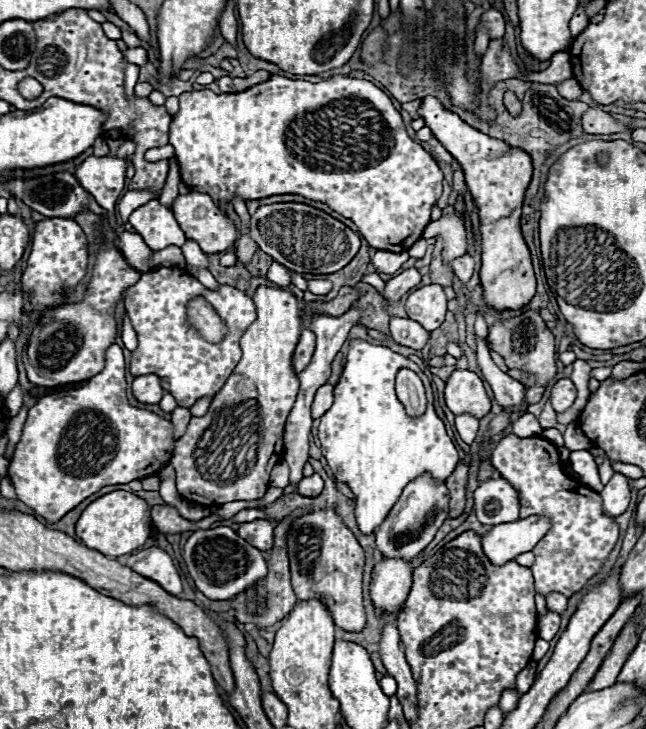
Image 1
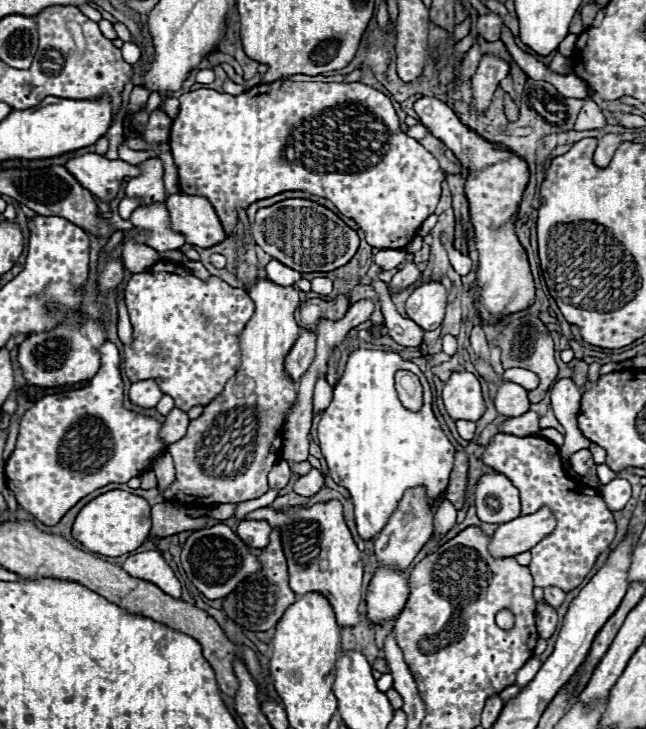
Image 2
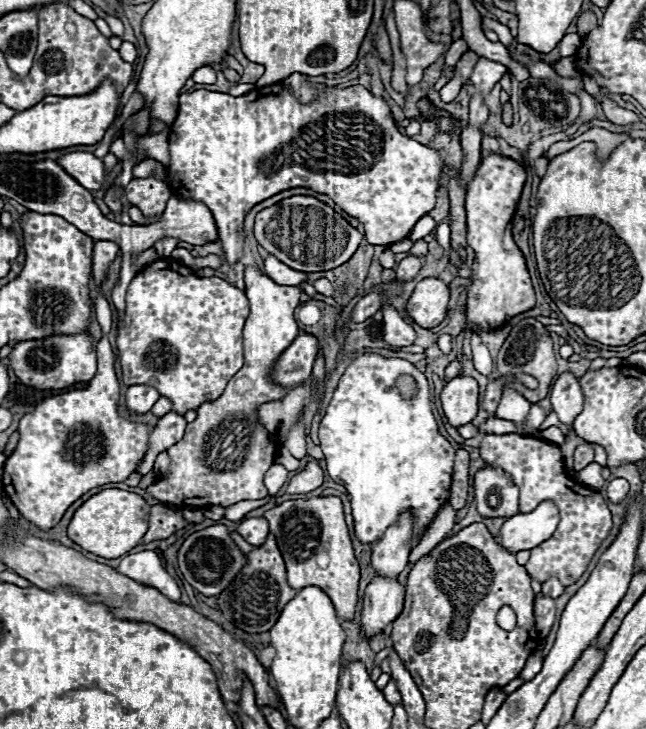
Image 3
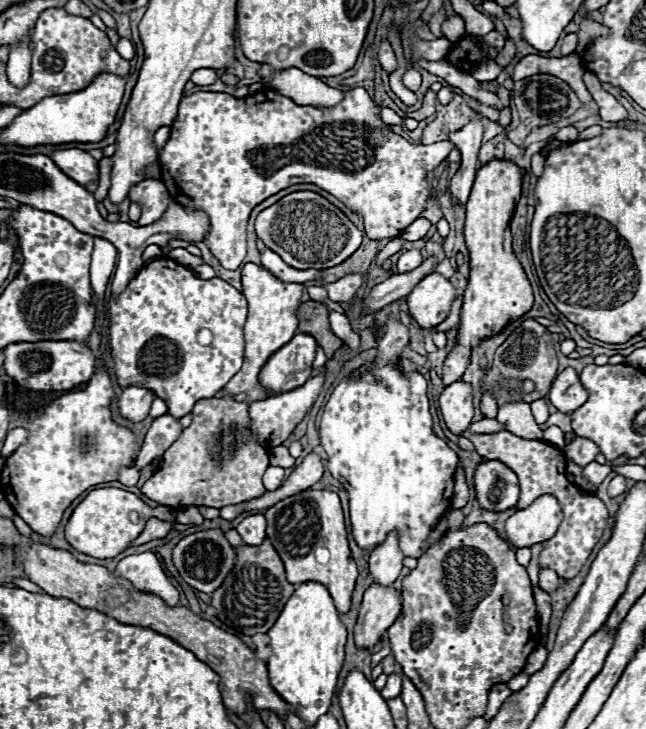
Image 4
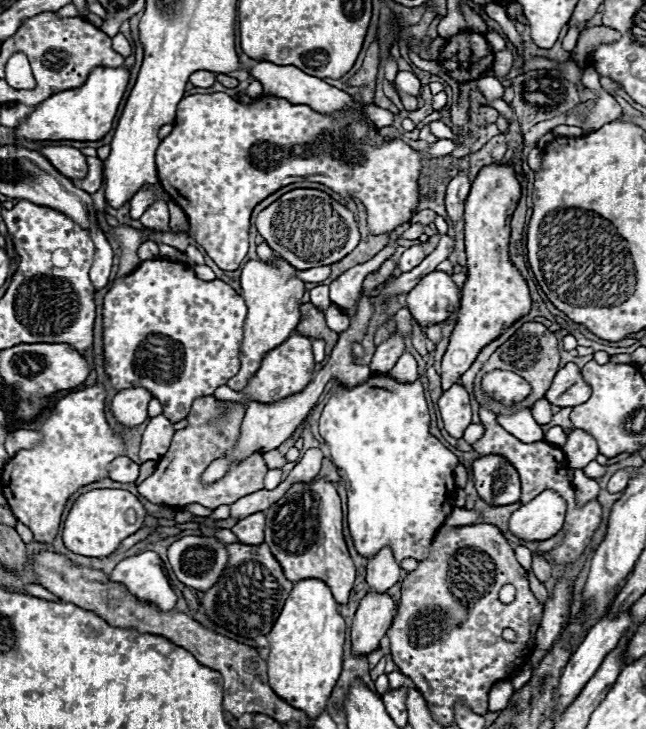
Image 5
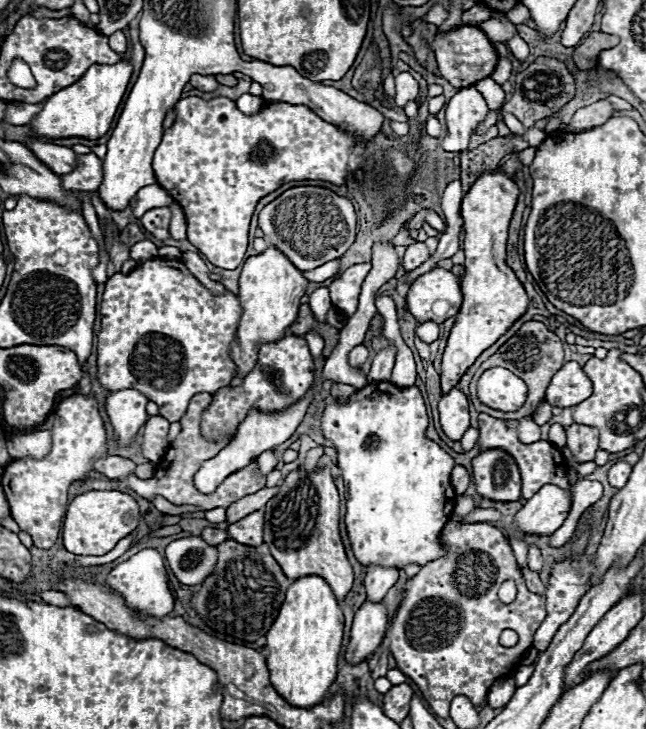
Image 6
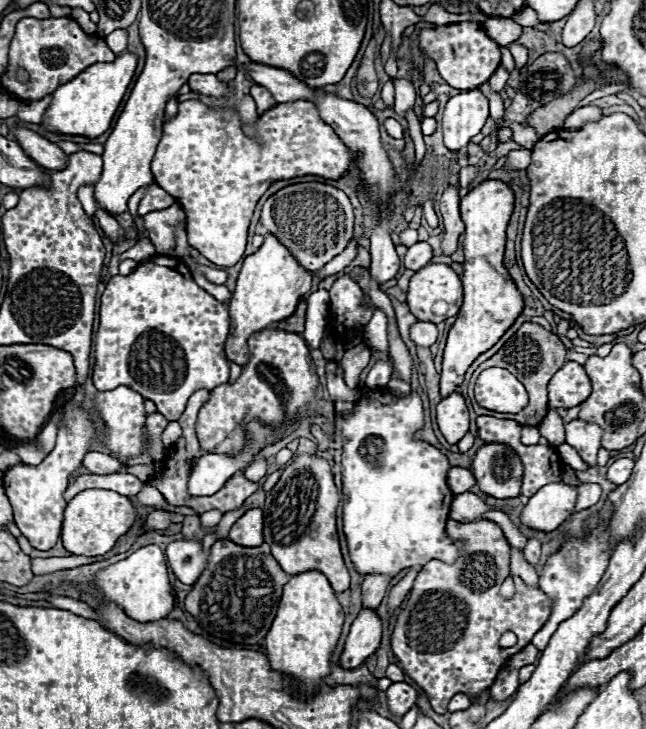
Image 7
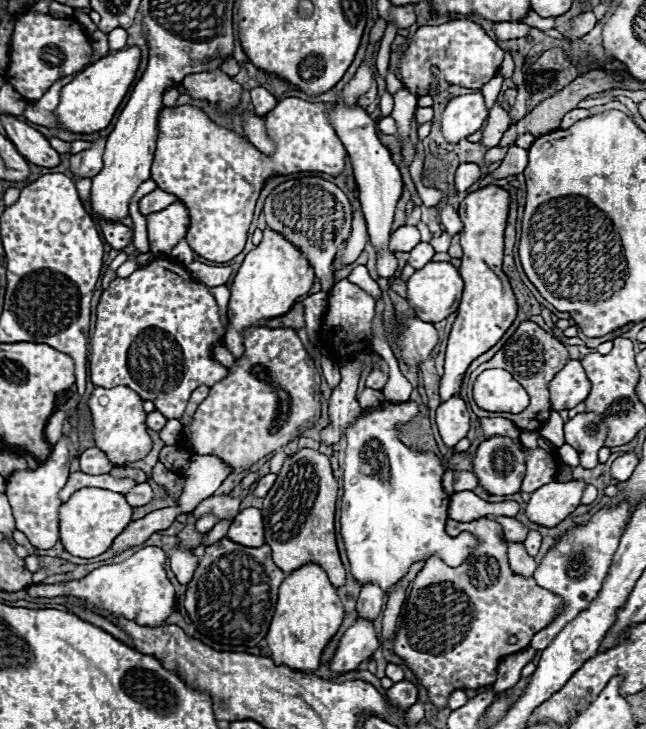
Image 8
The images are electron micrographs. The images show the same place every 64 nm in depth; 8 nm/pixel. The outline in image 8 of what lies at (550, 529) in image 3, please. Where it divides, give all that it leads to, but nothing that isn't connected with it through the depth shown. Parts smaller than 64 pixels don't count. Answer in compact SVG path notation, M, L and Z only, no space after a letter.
M584 480L570 482L550 482L538 488L526 508L526 516L540 526L556 526L580 504L582 492L586 488Z

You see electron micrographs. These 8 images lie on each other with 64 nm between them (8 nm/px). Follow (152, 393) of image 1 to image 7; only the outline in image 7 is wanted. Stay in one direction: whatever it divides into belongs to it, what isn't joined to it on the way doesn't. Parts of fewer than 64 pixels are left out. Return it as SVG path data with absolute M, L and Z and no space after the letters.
M118 386L114 390L106 390L106 392L98 392L94 398L94 410L100 414L104 426L106 426L106 434L102 436L102 444L112 450L112 456L120 458L134 458L138 454L146 452L146 436L144 436L144 422L146 422L146 412L144 412L144 398L126 388L126 386Z

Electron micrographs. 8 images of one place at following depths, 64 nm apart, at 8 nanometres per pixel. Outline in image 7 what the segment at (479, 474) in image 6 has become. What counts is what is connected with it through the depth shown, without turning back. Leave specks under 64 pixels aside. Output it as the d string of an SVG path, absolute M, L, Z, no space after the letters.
M500 442L480 446L472 460L472 472L484 494L494 498L520 496L524 466L510 446Z

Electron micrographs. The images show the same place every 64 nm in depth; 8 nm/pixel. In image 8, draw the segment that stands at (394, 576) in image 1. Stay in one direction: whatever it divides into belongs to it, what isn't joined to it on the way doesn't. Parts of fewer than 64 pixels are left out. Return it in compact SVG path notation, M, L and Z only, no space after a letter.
M358 618L356 624L350 626L340 638L340 644L330 660L330 670L336 674L356 670L364 660L368 660L374 654L378 646L380 644L376 638L374 624Z

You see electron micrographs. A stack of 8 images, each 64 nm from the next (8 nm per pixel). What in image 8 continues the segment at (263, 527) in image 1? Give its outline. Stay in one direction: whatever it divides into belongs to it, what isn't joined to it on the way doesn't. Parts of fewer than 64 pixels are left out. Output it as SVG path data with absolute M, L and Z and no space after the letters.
M244 508L232 520L228 528L228 538L236 544L260 548L264 544L264 528L262 528L262 514L258 508Z

